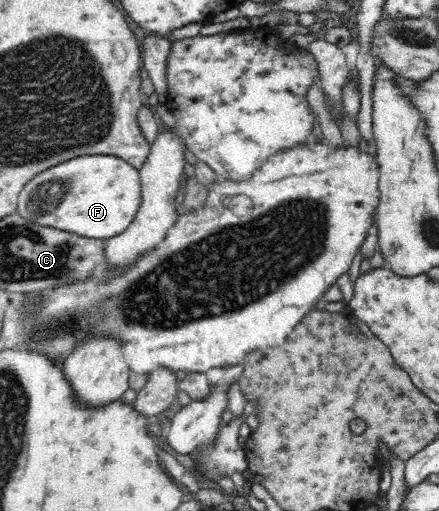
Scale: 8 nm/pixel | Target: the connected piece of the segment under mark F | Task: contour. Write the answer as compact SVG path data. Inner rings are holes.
M89 154L55 165L28 181L18 197L16 213L40 226L91 239L109 239L129 227L141 201L140 174L135 167L120 157Z

